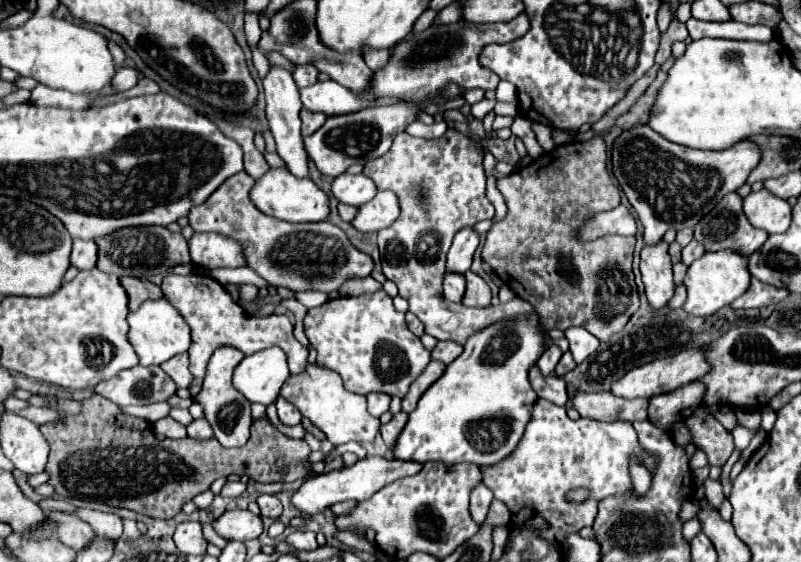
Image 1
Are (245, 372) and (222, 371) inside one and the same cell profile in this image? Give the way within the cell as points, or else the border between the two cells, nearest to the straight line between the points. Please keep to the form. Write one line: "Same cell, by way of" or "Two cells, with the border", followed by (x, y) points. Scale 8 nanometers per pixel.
Two cells, with the border (245, 356), (234, 369), (233, 384), (251, 403)

